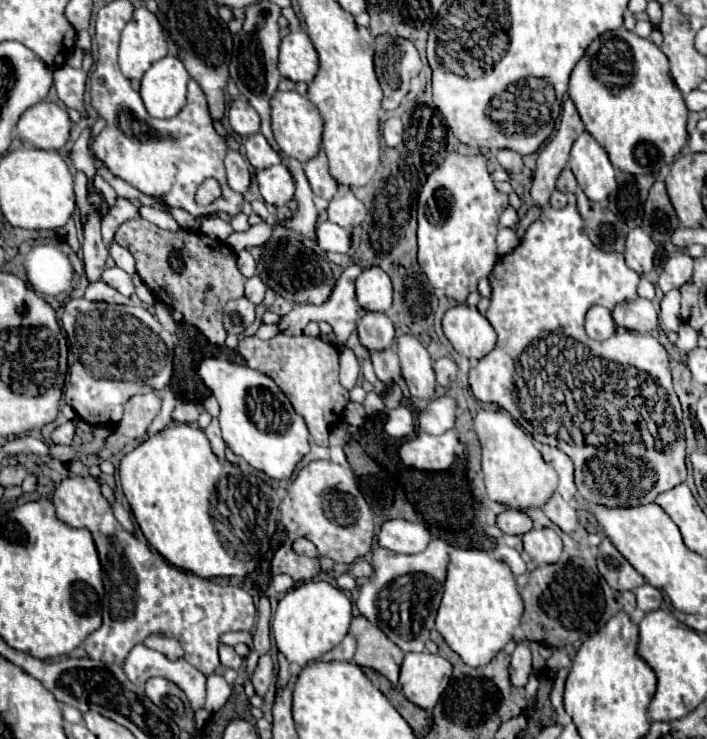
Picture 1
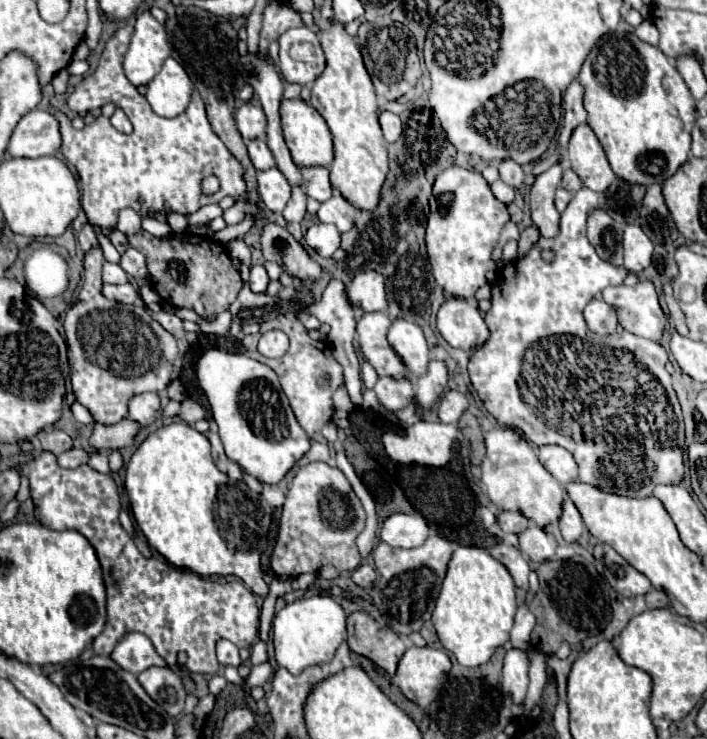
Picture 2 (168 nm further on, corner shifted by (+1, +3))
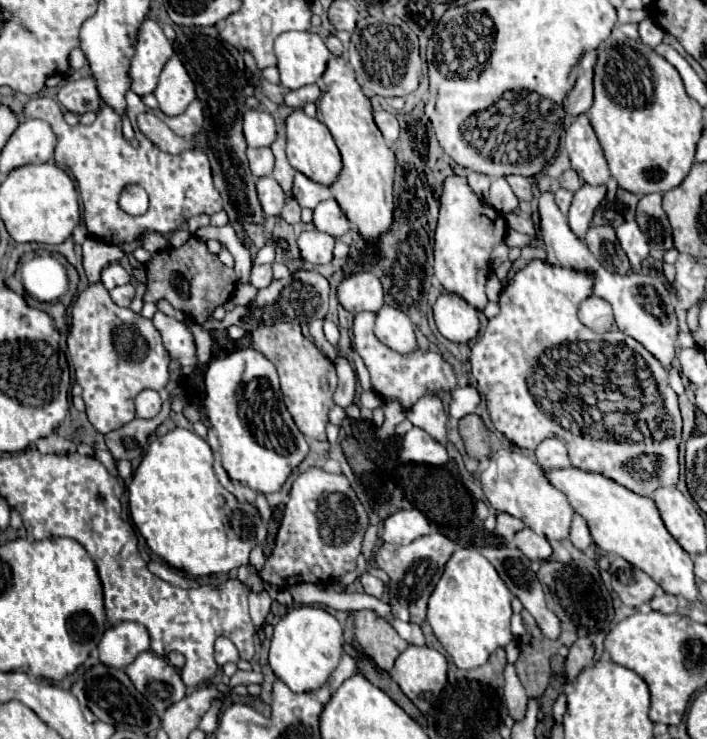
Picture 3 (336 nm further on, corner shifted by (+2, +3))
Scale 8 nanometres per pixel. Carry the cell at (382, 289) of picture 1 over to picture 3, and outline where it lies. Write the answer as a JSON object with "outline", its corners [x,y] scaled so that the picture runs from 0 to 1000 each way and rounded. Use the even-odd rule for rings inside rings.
{"outline":[[[505,369],[482,380],[477,391],[479,410],[496,421],[536,421],[542,415],[542,388],[530,372]]]}

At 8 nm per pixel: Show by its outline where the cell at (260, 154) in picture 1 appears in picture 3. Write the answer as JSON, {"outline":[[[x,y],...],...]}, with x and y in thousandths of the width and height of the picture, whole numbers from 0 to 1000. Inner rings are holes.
{"outline":[[[352,199],[349,202],[349,212],[352,212],[352,223],[361,240],[372,240],[372,237],[383,237],[386,231],[386,207],[380,199]]]}

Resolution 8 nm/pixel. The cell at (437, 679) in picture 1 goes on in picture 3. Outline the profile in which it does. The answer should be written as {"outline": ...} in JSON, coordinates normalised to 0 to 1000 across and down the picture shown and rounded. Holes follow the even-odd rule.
{"outline":[[[579,873],[559,894],[559,903],[550,908],[550,913],[559,919],[559,924],[567,930],[567,935],[590,954],[595,965],[604,965],[610,951],[621,943],[632,924],[632,892],[627,884],[610,878],[610,876],[590,876]]]}

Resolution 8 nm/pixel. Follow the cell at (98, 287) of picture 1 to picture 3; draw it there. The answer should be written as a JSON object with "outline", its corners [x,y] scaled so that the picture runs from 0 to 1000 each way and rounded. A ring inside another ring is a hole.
{"outline":[[[180,383],[180,386],[163,388],[160,394],[154,394],[154,399],[157,399],[157,405],[160,405],[165,413],[182,415],[182,410],[185,410],[188,402],[191,402],[191,388],[188,388],[185,383]]]}

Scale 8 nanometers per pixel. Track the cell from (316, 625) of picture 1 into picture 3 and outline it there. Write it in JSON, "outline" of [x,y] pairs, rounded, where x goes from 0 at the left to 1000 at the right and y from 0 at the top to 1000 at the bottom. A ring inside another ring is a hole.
{"outline":[[[417,819],[389,846],[380,878],[380,900],[395,919],[400,919],[414,935],[426,938],[454,930],[477,903],[482,884],[485,884],[482,843],[454,821]]]}

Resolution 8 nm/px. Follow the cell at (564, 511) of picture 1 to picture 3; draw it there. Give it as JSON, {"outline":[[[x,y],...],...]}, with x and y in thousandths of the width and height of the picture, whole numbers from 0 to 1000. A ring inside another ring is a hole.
{"outline":[[[810,697],[810,708],[808,708],[808,719],[805,719],[805,732],[816,740],[816,743],[822,743],[822,746],[827,746],[833,737],[836,737],[836,724],[833,724],[833,716],[830,716],[830,708],[827,708],[827,702],[822,700],[822,697]]]}

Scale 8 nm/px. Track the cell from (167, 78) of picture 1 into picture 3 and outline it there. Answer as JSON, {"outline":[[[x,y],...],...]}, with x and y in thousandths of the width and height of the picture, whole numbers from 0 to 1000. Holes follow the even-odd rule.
{"outline":[[[242,77],[233,85],[219,131],[225,137],[225,147],[242,158],[256,156],[276,134],[276,115],[250,77]]]}

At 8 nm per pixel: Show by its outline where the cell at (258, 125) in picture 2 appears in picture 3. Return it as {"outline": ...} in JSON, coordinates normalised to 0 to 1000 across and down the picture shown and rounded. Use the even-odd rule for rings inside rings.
{"outline":[[[369,147],[347,150],[344,180],[352,199],[380,199],[392,185],[386,158]]]}

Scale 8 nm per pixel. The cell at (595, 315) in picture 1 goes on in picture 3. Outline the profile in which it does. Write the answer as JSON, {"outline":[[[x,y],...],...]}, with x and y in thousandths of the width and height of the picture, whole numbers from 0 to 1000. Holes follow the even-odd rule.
{"outline":[[[836,399],[819,413],[819,432],[842,451],[859,451],[867,442],[867,418],[856,405]]]}

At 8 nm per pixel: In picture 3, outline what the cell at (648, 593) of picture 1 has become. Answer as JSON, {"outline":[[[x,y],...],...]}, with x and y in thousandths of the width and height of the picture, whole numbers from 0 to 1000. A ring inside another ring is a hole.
{"outline":[[[929,797],[926,808],[918,813],[918,819],[921,819],[921,824],[935,827],[935,829],[955,829],[958,819],[960,819],[960,811],[955,805],[946,805],[946,802]]]}

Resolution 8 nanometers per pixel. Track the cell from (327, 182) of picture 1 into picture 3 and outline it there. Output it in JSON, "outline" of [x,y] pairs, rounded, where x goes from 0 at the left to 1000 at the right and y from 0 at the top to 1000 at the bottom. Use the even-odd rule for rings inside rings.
{"outline":[[[417,234],[417,248],[414,248],[414,267],[423,272],[426,280],[446,283],[454,272],[468,267],[468,256],[437,242],[429,234]]]}

